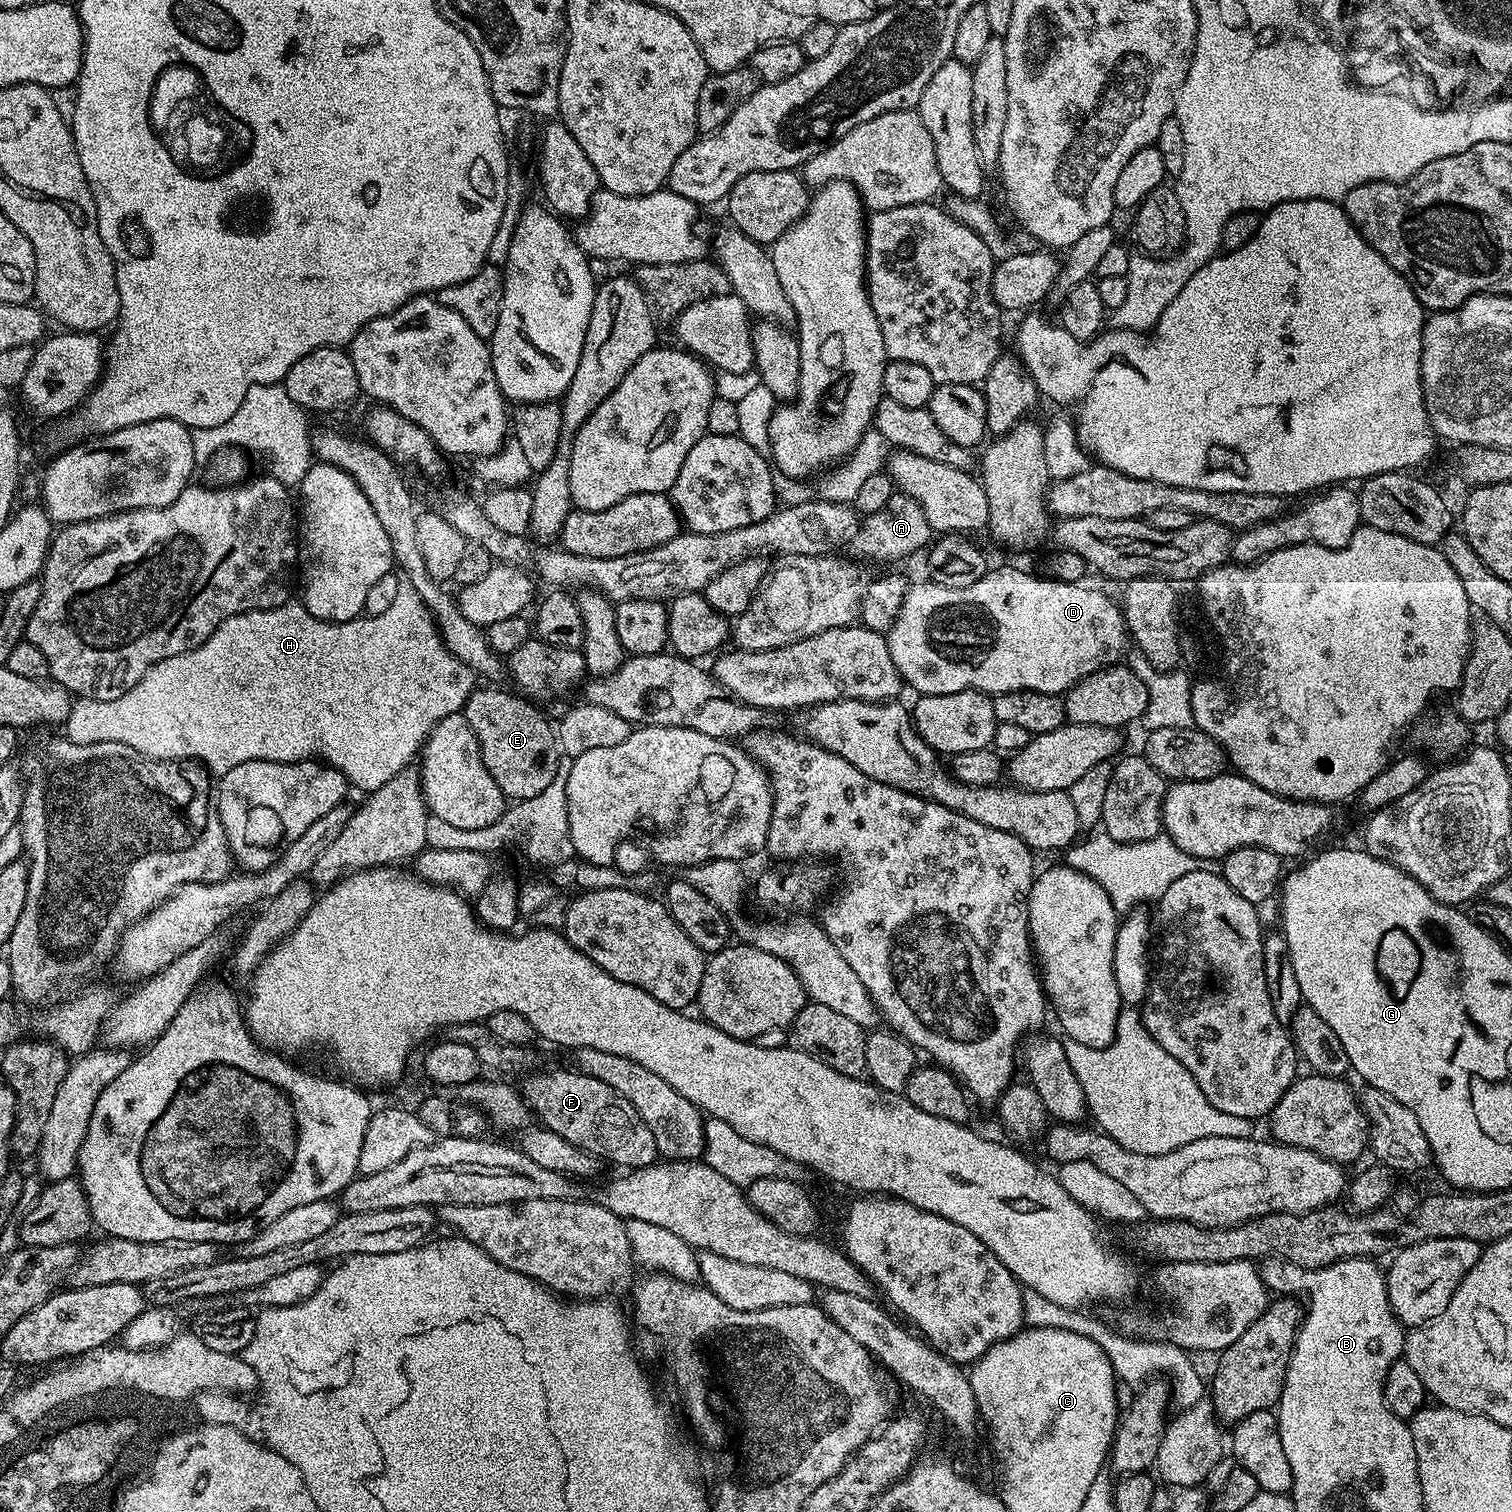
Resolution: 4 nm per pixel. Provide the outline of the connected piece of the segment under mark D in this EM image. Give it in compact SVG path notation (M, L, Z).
M993 567L981 580L965 588L951 588L939 582L933 582L933 584L913 583L902 602L899 614L896 615L896 621L886 633L890 656L894 658L894 666L900 674L901 681L907 687L909 684L920 696L958 694L971 688L976 689L977 692L987 692L989 694L1013 692L1014 690L1034 690L1042 694L1060 696L1067 693L1068 689L1073 688L1082 678L1086 678L1102 668L1121 663L1130 648L1130 633L1128 624L1124 621L1121 605L1117 601L1115 604L1106 593L1099 592L1096 588L1087 588L1084 582L1072 583L1070 581L1045 578L1043 575L1040 576L1031 576L1030 573L1023 572L1020 568Z

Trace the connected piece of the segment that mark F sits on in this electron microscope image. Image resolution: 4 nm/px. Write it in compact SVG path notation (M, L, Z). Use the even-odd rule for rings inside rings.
M560 1068L557 1072L543 1072L537 1070L523 1077L522 1095L528 1101L528 1107L534 1113L543 1127L549 1128L554 1134L566 1138L568 1142L574 1142L582 1150L592 1153L601 1161L609 1160L612 1164L621 1164L624 1170L631 1170L642 1167L650 1167L657 1163L660 1152L655 1145L654 1135L650 1132L650 1127L639 1116L638 1110L622 1096L615 1092L610 1086L598 1078L587 1076L579 1070L567 1072Z

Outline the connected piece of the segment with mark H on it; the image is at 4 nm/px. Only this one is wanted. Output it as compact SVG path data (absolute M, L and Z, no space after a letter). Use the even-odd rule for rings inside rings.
M401 578L398 582L398 595L394 598L394 602L383 614L377 616L364 614L355 620L335 624L314 618L314 614L310 614L310 610L306 610L303 603L289 602L277 608L267 608L261 612L243 612L226 618L226 622L222 622L218 630L214 630L214 634L210 634L210 638L202 642L202 646L158 662L153 668L146 670L142 682L126 690L122 698L77 699L72 705L68 719L63 722L62 728L68 731L65 732L66 739L75 744L122 742L122 746L130 746L138 750L138 754L148 756L151 760L199 762L212 774L229 772L234 770L234 766L242 766L242 762L265 760L293 764L299 760L315 760L338 769L348 779L353 789L361 788L361 793L367 794L386 786L386 782L390 782L399 772L409 767L435 724L450 714L460 712L468 701L468 695L477 686L477 673L473 672L470 666L463 664L444 644L444 637L440 634L436 617L428 609L426 602L422 602L418 590L414 590L414 582Z

